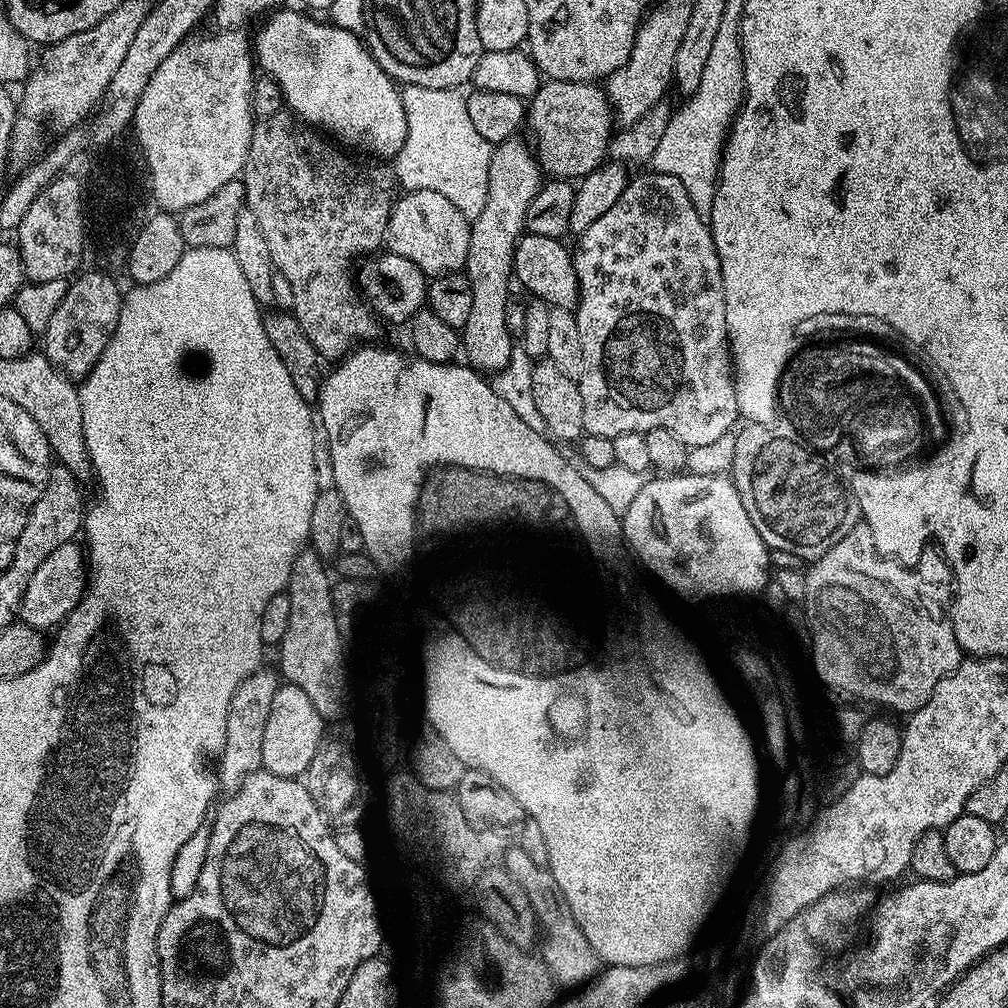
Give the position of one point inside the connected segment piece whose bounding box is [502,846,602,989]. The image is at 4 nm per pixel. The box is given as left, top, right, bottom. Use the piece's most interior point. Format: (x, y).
(570, 960)

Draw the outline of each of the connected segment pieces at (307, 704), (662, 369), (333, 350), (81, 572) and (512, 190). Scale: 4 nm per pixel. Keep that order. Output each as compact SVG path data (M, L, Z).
M281 683L276 689L274 700L270 702L270 712L266 714L266 726L262 730L260 764L263 771L282 778L300 778L318 750L322 735L321 716L316 713L312 703L302 690L293 684Z
M648 170L645 176L633 175L628 181L628 185L622 190L621 197L618 198L614 206L606 210L606 214L598 218L584 233L578 236L576 240L576 248L574 244L574 255L572 261L576 267L578 274L578 282L580 283L580 300L574 309L576 313L576 321L578 322L578 334L582 334L582 370L578 377L580 393L582 394L582 422L584 423L584 432L587 434L598 434L599 436L617 436L623 432L649 432L652 428L669 428L678 434L684 444L689 449L698 446L706 446L706 442L714 442L717 438L722 438L722 434L733 431L737 427L736 420L741 419L738 410L738 398L736 397L736 377L732 366L732 350L728 346L728 331L726 330L726 298L722 290L722 266L718 262L718 254L716 247L712 241L712 229L706 223L705 217L701 216L698 210L694 210L694 202L690 202L690 194L686 194L686 189L682 187L682 182L678 182L678 178L674 178L668 172L658 172Z
M281 110L269 116L261 116L252 126L252 137L250 138L250 146L246 154L246 162L244 163L242 183L244 185L244 199L247 211L252 212L254 218L258 218L258 226L262 230L264 237L266 237L267 244L270 246L270 258L272 259L273 269L282 277L283 283L284 280L288 283L288 288L292 291L292 305L290 305L292 315L298 318L306 338L310 338L316 353L325 361L332 360L331 362L336 362L353 351L357 347L358 342L375 341L377 339L375 336L379 334L380 327L382 327L376 313L368 307L367 303L362 302L362 297L352 277L354 272L352 260L357 259L356 261L359 261L369 254L375 253L381 247L388 231L388 215L392 213L392 205L398 199L398 181L391 167L383 168L380 165L383 163L380 162L372 162L376 164L359 164L358 161L351 160L347 156L347 154L349 155L347 151L341 150L335 143L332 143L332 145L327 144L327 142L332 143L325 139L317 129L301 122L287 110Z
M79 543L63 544L34 570L34 578L26 586L22 594L22 602L18 613L19 619L32 628L52 630L63 624L64 619L78 606L84 597L86 583L86 552Z
M513 138L493 147L486 206L482 206L482 214L471 221L470 250L464 259L463 271L470 282L470 290L474 290L474 302L470 319L462 329L462 352L468 355L466 360L471 367L488 374L507 366L512 357L514 333L506 326L506 302L510 295L508 276L510 280L513 275L516 244L526 232L524 215L530 210L530 202L534 202L534 194L538 194L542 183L540 161L525 144L520 138Z

